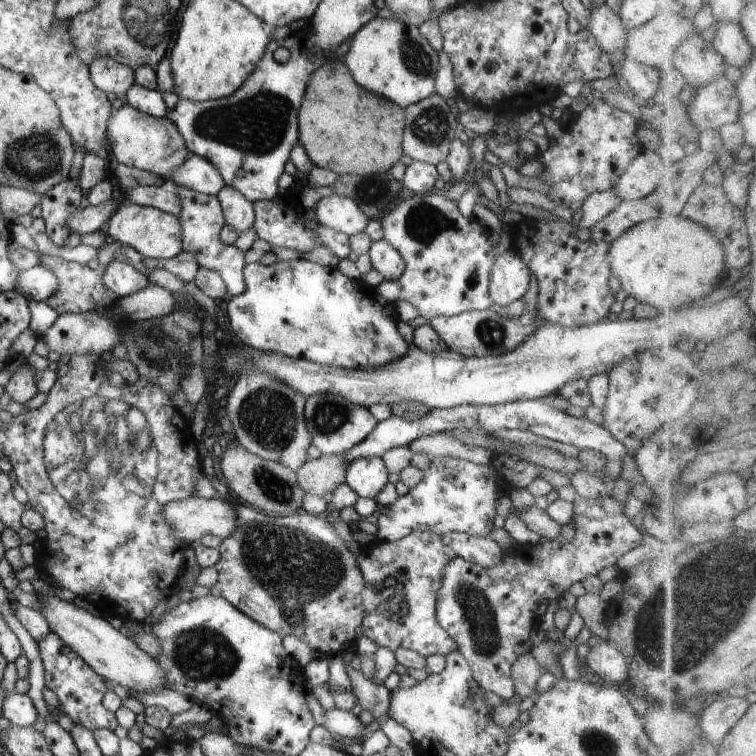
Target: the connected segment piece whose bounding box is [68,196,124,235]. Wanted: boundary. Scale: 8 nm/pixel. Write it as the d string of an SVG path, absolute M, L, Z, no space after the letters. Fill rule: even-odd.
M114 196L110 200L106 200L100 206L88 206L88 208L76 208L76 212L72 212L72 216L68 218L68 228L72 233L84 235L95 232L96 230L104 230L108 224L108 220L124 206L123 201Z

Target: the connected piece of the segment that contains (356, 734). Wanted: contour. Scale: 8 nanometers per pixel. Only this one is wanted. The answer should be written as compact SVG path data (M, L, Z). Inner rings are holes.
M336 708L324 710L323 724L328 732L344 737L346 742L351 743L353 740L360 740L364 743L367 738L364 736L366 726L360 722L359 716L355 716L352 711L346 712Z

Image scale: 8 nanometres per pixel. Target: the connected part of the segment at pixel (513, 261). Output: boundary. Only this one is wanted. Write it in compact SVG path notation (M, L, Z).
M509 250L497 255L489 284L489 296L494 304L507 306L520 300L528 292L529 284L529 269L518 254Z

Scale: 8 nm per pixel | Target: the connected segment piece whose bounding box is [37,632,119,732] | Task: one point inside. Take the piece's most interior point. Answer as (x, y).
(80, 691)

